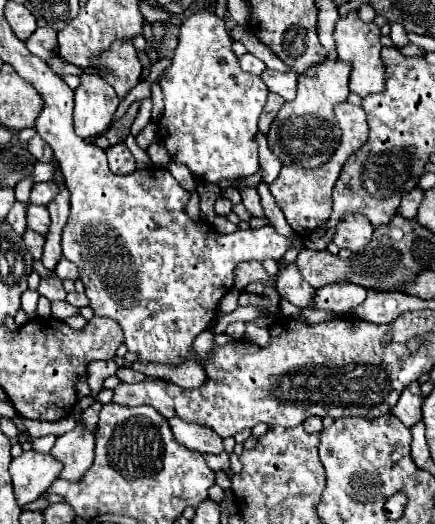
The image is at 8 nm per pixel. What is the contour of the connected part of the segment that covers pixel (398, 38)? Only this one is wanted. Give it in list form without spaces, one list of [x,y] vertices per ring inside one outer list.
[[[392,23],[392,33],[390,33],[390,39],[394,41],[396,47],[404,47],[404,45],[410,45],[408,41],[408,35],[404,31],[404,27],[400,23]]]

